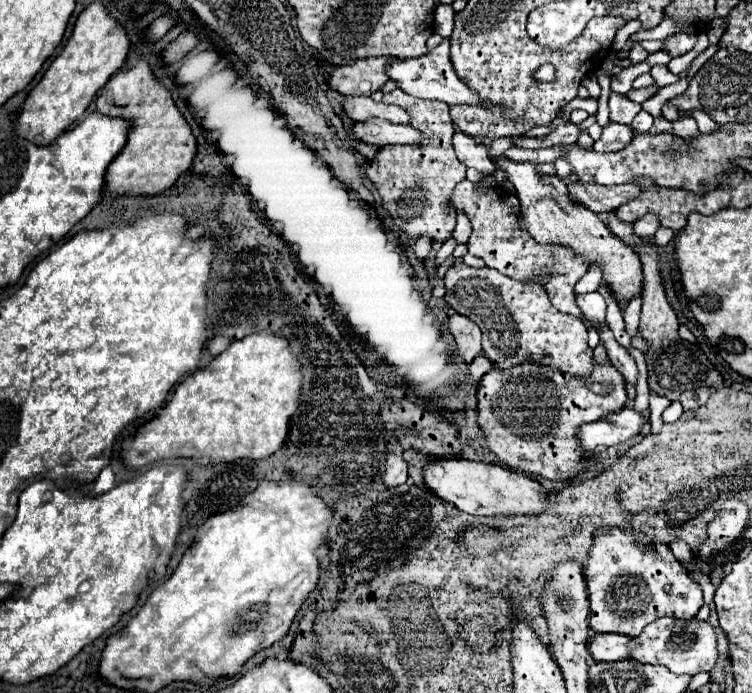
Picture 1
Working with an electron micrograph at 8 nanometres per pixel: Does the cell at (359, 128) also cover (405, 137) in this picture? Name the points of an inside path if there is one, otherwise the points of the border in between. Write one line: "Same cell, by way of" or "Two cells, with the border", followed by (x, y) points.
Same cell, by way of (372, 138)

